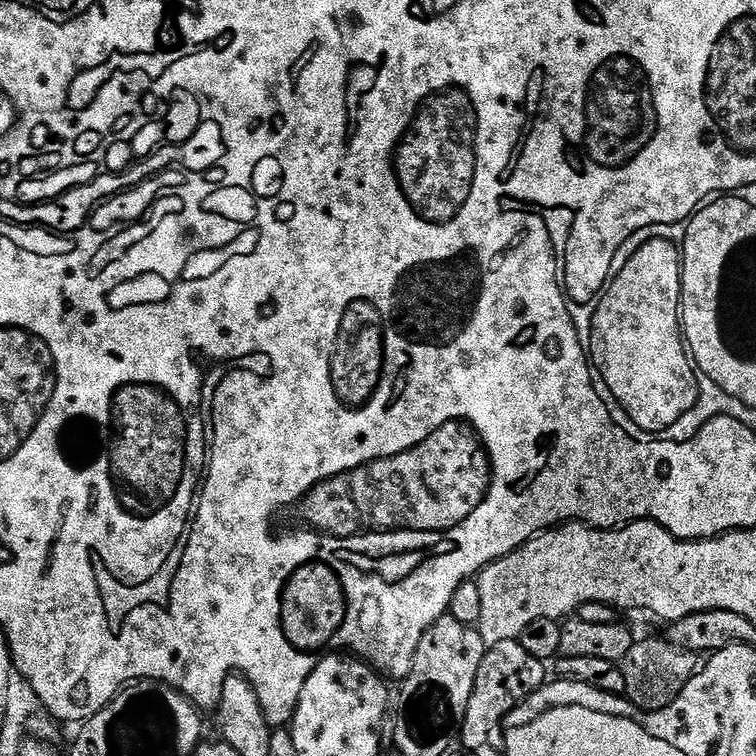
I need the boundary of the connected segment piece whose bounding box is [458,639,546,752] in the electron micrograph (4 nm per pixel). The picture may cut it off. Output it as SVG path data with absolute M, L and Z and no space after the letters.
M519 639L503 640L491 645L482 658L482 666L478 666L478 678L474 678L474 690L470 694L470 702L466 706L463 725L458 733L459 739L464 739L464 744L470 751L476 752L488 744L492 731L527 698L531 692L536 692L544 684L545 661L534 658L534 654L526 654Z

